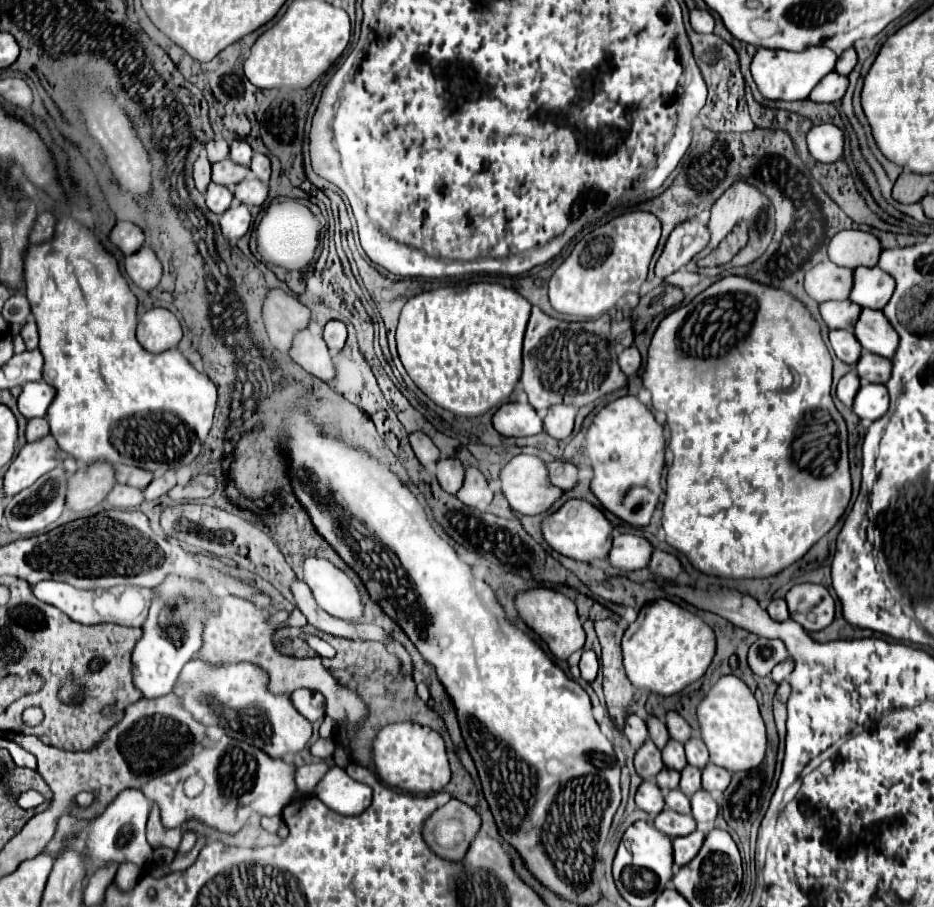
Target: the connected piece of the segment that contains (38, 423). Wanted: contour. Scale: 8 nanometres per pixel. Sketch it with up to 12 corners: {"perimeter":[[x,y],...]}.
{"perimeter":[[45,417],[29,419],[27,441],[49,435]]}

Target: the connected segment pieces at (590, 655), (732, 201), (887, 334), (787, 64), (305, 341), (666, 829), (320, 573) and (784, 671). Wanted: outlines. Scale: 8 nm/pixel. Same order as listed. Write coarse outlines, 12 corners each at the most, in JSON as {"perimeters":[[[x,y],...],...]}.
{"perimeters":[[[583,651],[579,669],[585,681],[597,677],[595,651]],[[747,183],[715,201],[703,259],[739,221],[749,243],[727,267],[743,267],[765,253],[775,229],[773,205]],[[863,309],[853,333],[863,349],[893,357],[899,335],[883,311]],[[827,47],[757,49],[767,101],[803,101],[835,69]],[[297,333],[289,355],[325,383],[337,373],[323,335]],[[663,809],[655,827],[667,837],[695,831],[691,815]],[[319,557],[303,581],[323,611],[345,621],[363,613],[357,585]],[[791,659],[779,663],[771,673],[775,683],[789,679],[793,671]]]}

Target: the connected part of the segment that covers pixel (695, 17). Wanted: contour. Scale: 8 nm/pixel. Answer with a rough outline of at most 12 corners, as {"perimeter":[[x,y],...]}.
{"perimeter":[[691,11],[691,27],[697,33],[713,33],[715,19],[709,11]]}

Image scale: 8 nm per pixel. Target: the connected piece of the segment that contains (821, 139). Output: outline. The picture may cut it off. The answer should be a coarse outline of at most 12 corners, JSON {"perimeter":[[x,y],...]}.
{"perimeter":[[815,125],[807,133],[809,153],[833,163],[843,153],[843,131]]}

